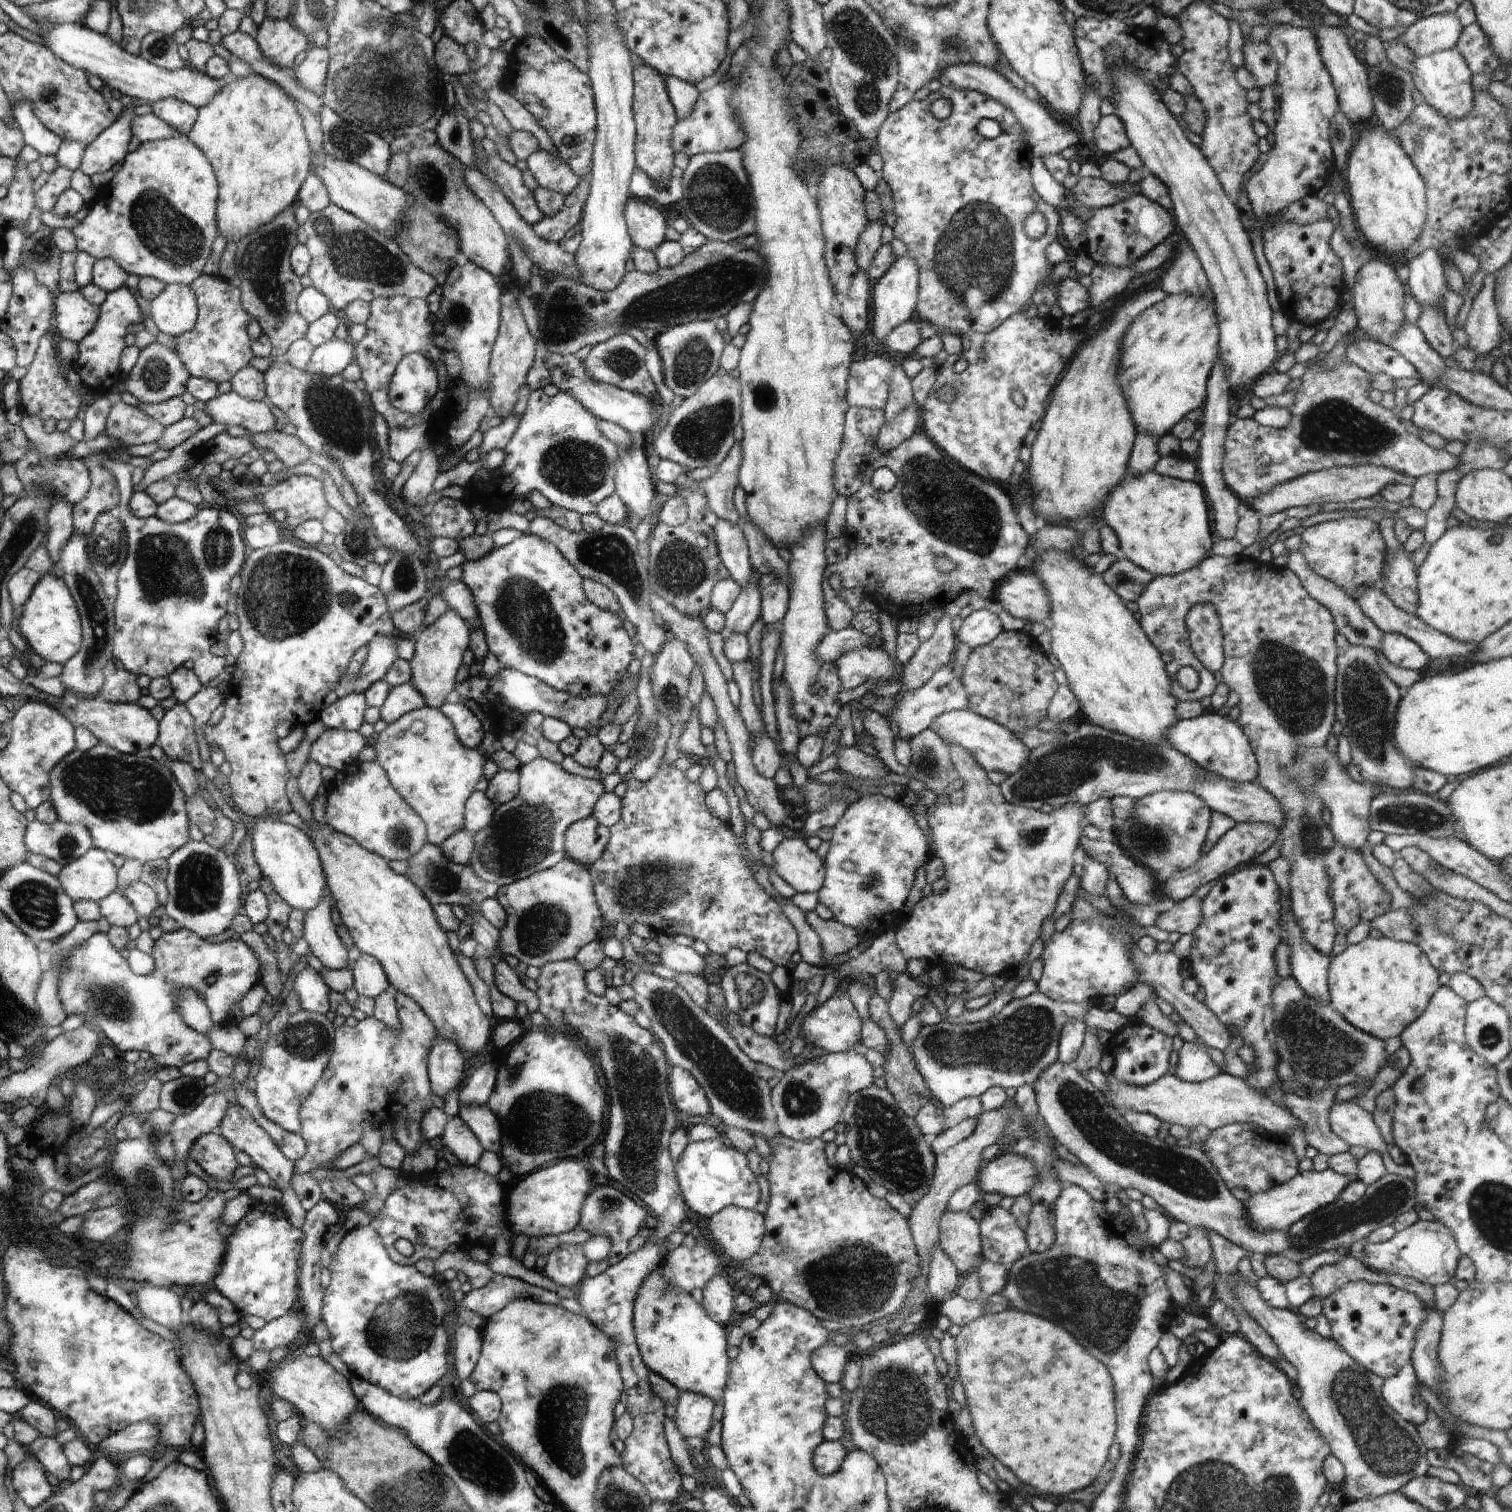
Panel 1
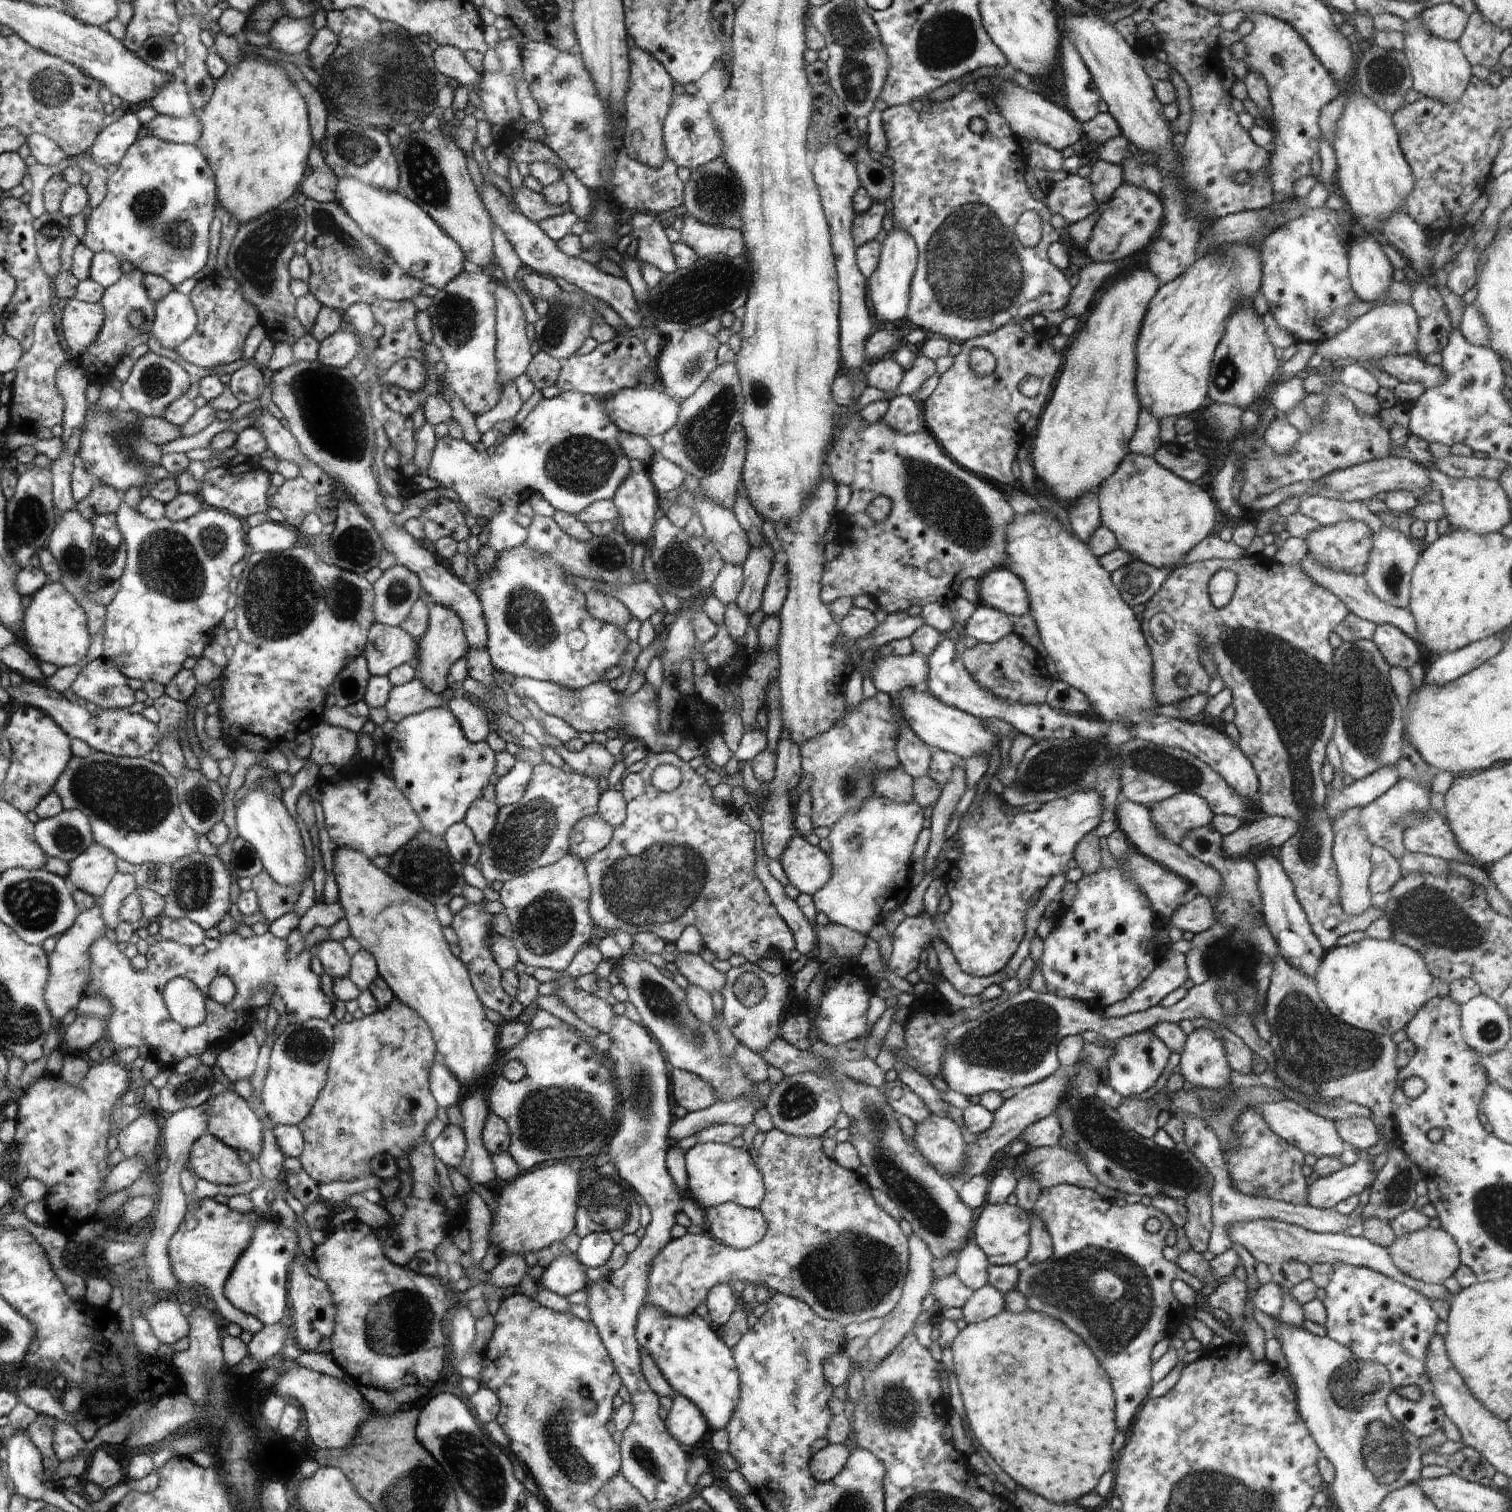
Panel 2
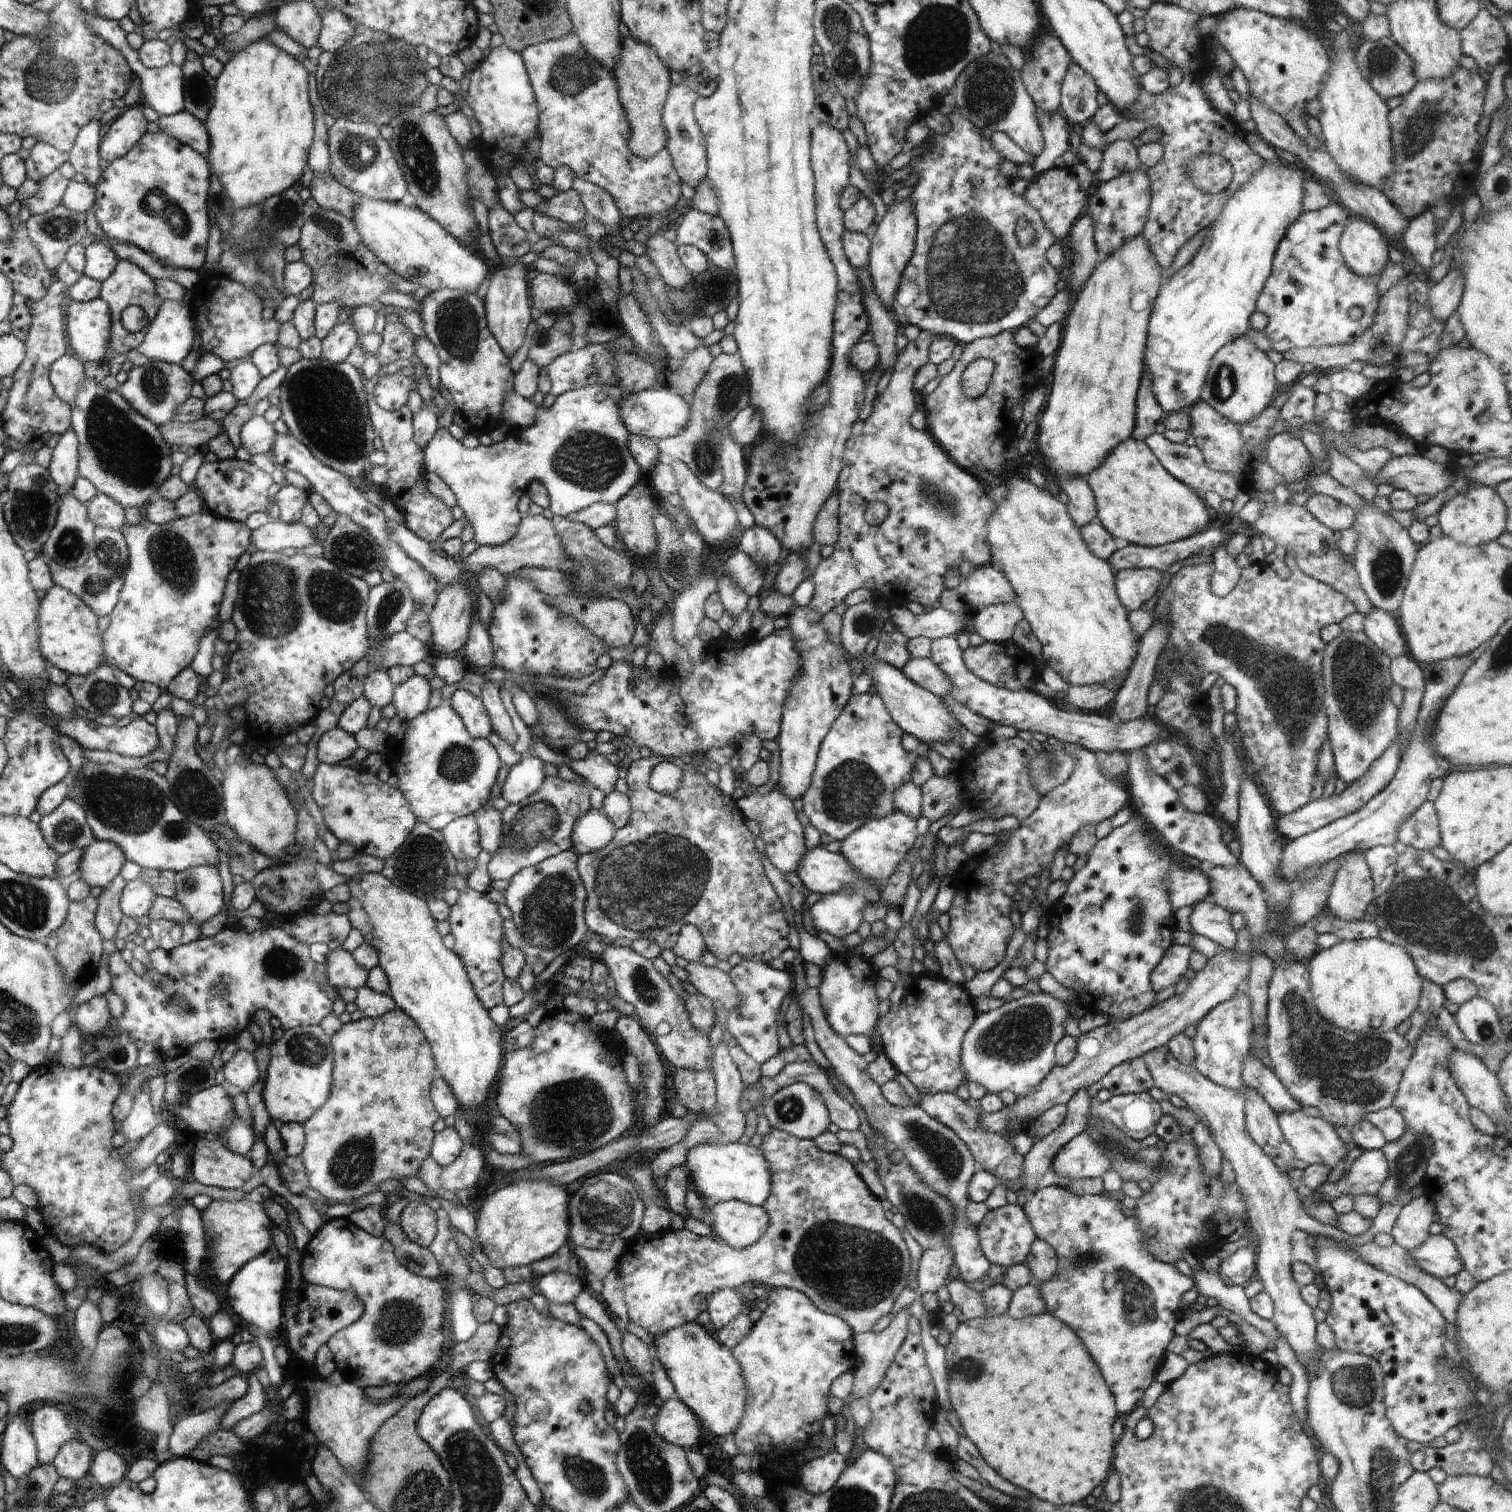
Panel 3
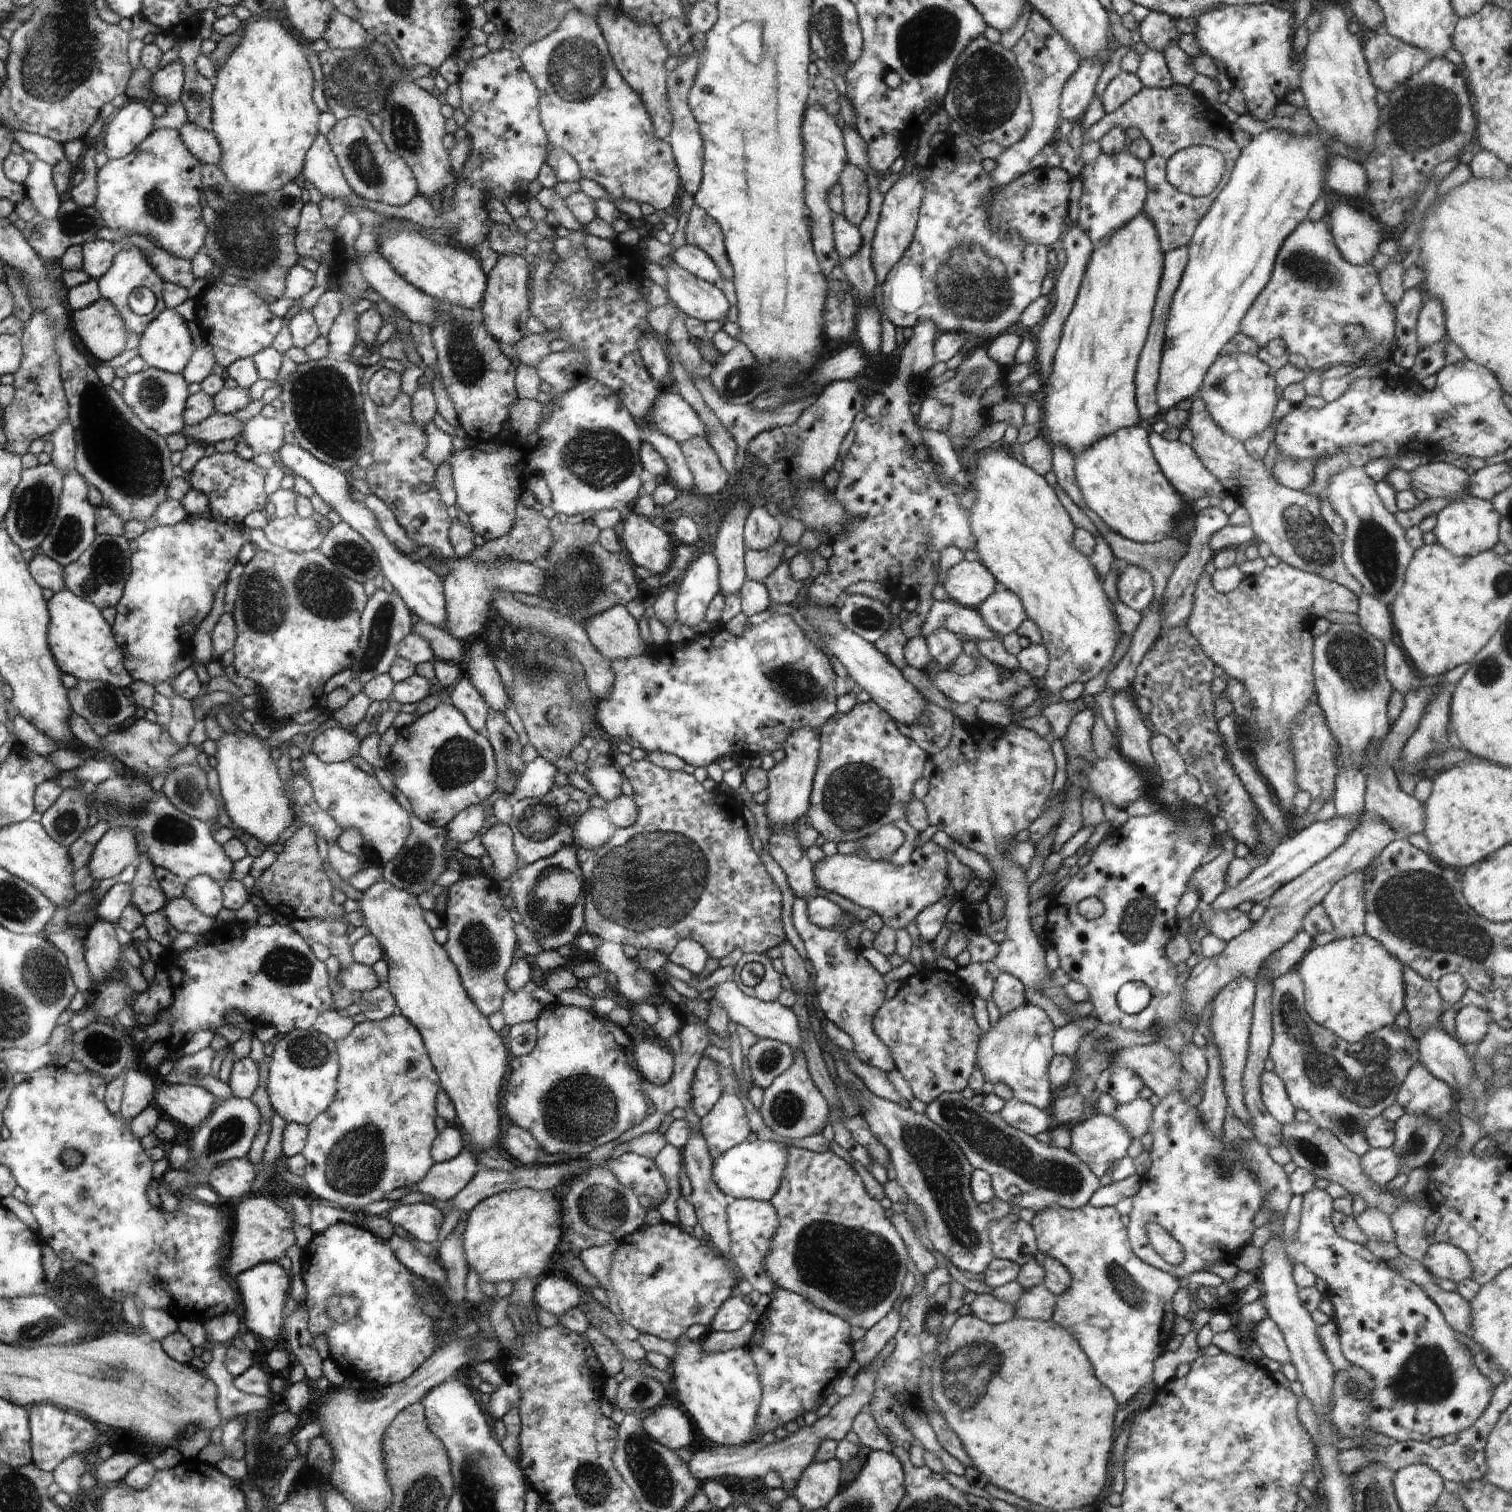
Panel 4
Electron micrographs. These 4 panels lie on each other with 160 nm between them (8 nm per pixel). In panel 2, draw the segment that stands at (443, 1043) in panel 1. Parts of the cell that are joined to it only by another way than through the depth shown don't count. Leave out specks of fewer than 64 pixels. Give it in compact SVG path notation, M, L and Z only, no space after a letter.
M441 1058L436 1060L430 1072L430 1087L432 1096L438 1101L438 1105L447 1109L458 1102L460 1088L463 1085Z

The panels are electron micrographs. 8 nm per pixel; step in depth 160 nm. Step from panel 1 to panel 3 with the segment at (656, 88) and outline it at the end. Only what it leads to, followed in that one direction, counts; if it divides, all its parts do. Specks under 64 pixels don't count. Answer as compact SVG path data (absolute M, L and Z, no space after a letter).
M632 36L625 38L623 55L612 70L619 81L620 100L627 111L628 120L632 128L630 147L639 157L651 159L660 150L665 150L667 133L663 127L662 114L670 95L670 72L661 60L654 46L647 42L637 41Z

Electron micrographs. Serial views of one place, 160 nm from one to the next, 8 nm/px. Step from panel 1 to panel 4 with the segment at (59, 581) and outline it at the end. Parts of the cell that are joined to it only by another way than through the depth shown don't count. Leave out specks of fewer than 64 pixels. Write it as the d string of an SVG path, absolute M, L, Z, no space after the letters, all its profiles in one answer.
M67 588L55 592L47 603L51 615L48 642L57 664L66 674L72 674L81 681L104 681L121 689L133 683L124 652L114 642L113 630L104 622L96 605L77 597Z

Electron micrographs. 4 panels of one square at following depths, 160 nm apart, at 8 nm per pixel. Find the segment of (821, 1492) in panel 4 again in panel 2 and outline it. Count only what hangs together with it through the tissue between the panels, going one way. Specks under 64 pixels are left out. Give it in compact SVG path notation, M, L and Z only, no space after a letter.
M829 1442L824 1448L816 1451L812 1460L809 1460L809 1471L818 1482L828 1482L842 1472L849 1455L845 1445Z

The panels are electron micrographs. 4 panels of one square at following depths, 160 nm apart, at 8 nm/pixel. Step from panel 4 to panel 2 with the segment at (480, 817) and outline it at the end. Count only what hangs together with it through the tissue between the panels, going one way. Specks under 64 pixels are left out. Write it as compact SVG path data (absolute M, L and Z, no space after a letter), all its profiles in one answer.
M463 822L448 827L443 839L458 864L464 867L478 862L482 846L476 842L474 833Z

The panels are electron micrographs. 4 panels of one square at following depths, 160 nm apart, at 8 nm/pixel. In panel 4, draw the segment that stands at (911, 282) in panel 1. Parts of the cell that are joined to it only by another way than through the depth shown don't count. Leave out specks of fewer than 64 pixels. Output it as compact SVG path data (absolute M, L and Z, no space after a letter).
M916 168L909 176L900 173L900 179L885 194L871 250L872 266L877 283L880 285L886 280L890 269L900 260L914 238L924 187L923 180Z

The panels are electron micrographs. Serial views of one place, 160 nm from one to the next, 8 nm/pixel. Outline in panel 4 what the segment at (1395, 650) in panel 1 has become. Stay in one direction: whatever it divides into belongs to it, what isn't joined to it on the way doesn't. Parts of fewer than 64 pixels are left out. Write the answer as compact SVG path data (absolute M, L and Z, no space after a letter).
M1362 592L1359 598L1358 624L1373 637L1384 643L1392 643L1391 609L1375 596Z

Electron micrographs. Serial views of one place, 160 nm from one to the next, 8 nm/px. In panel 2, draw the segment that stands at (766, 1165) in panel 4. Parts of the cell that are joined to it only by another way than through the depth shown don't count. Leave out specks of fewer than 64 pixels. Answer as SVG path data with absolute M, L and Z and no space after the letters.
M697 1142L685 1152L685 1165L686 1191L705 1211L727 1202L758 1209L766 1194L763 1176L744 1148L732 1147L726 1143Z

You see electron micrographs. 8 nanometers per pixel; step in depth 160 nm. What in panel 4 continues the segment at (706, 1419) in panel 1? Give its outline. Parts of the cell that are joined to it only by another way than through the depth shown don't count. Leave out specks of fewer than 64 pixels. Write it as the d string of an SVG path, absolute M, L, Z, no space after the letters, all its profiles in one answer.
M672 1404L656 1407L644 1420L644 1428L655 1441L673 1451L686 1448L692 1442L692 1424L688 1416Z

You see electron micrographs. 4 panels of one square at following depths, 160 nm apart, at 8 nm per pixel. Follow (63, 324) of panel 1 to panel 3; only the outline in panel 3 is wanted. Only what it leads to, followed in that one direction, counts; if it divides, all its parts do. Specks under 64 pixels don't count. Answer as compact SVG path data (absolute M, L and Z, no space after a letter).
M100 297L91 301L72 301L67 312L67 333L71 340L76 356L80 362L88 360L102 361L104 350L108 352L112 328L112 316L110 305Z

